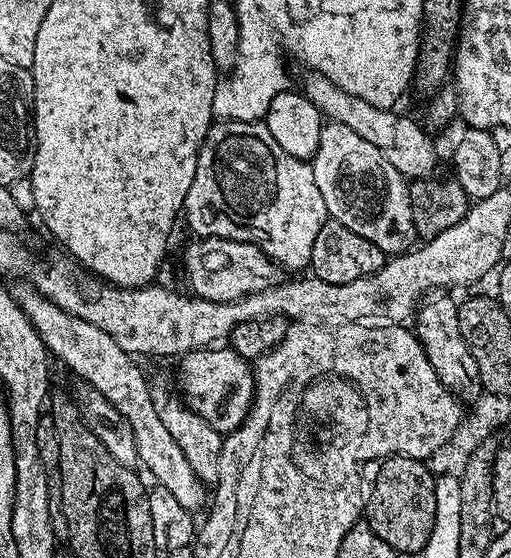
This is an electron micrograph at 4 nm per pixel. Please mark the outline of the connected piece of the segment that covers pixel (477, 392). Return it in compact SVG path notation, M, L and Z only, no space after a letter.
M443 296L440 300L431 300L422 305L417 312L419 318L419 328L417 335L422 344L427 357L437 378L447 387L448 392L460 402L475 402L484 395L484 388L481 382L481 374L478 373L477 363L473 360L473 355L469 352L469 347L462 337L461 328L458 325L458 312L456 301L451 301L449 297Z

